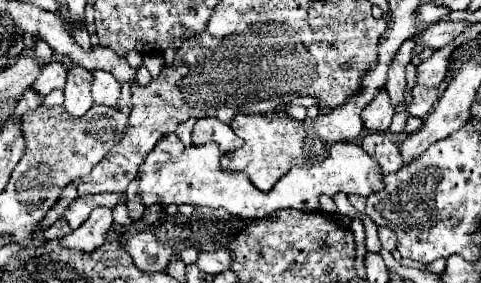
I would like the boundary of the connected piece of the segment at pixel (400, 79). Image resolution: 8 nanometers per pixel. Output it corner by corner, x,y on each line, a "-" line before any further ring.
410,38
406,40
400,50
396,52
390,68
388,68
388,82
386,82
386,90
392,98
392,104
396,106
402,98
404,98
404,88
406,88
406,80
404,80
404,68
406,64
410,62
412,58
412,52
414,52
414,46
416,46
416,40

